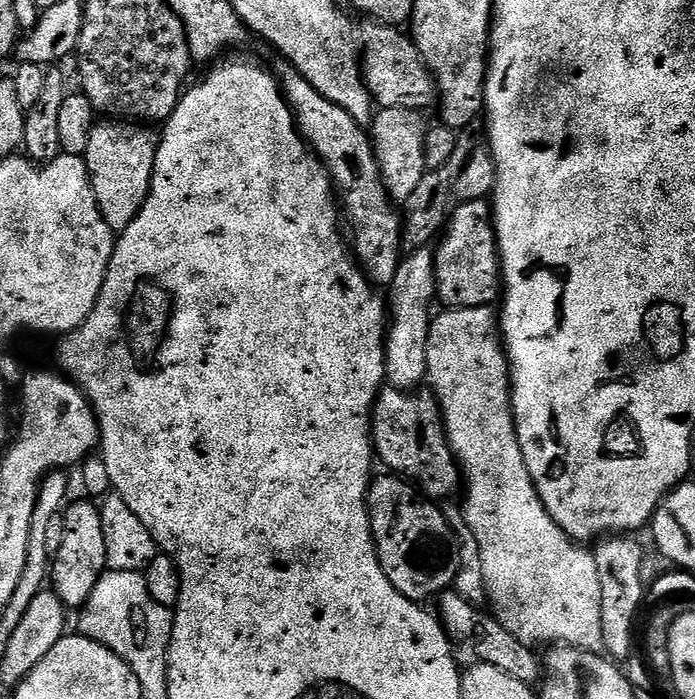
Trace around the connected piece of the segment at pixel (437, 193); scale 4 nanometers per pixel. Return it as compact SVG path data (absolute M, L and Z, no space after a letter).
M468 125L459 129L454 154L450 154L450 159L443 166L438 166L438 170L427 170L424 173L422 182L418 182L418 187L414 189L414 194L403 201L402 223L404 226L404 248L408 252L417 252L419 248L429 247L443 233L454 207L454 197L456 196L456 183L466 166L466 162L471 158L476 149L481 147L482 132L475 125Z

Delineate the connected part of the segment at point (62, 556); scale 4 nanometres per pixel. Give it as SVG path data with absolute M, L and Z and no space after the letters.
M83 499L77 504L69 503L62 513L64 517L62 546L58 546L52 562L50 584L56 596L63 601L65 609L68 610L83 609L90 596L94 594L94 588L98 586L101 576L108 568L101 509L91 499Z

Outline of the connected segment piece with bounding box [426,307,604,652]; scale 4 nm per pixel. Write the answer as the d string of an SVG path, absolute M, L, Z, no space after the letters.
M450 308L440 313L433 319L432 325L428 327L428 341L426 342L426 366L428 374L427 383L434 393L436 400L440 403L440 412L444 415L444 429L448 435L448 444L452 448L462 480L468 485L464 488L464 524L472 531L474 545L481 551L482 571L485 575L485 590L487 592L487 603L493 604L496 621L514 638L518 638L523 644L537 646L567 646L570 648L585 648L588 652L600 652L604 639L602 638L602 582L598 578L598 566L595 555L588 552L583 543L574 542L561 530L558 522L550 518L550 514L544 509L544 504L538 498L538 490L530 478L530 470L526 470L526 458L522 458L522 446L518 444L516 433L516 420L512 417L512 386L510 383L510 365L508 354L502 343L501 333L498 331L498 320L493 309L486 308Z

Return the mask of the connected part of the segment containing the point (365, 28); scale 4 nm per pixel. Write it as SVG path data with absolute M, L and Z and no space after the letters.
M371 18L363 21L364 25L358 28L358 44L362 49L362 71L364 83L368 85L368 93L380 108L405 108L406 110L425 110L432 103L437 103L438 93L436 79L432 76L428 63L422 58L422 54L416 49L411 35L402 33L393 25L381 24L380 21Z

